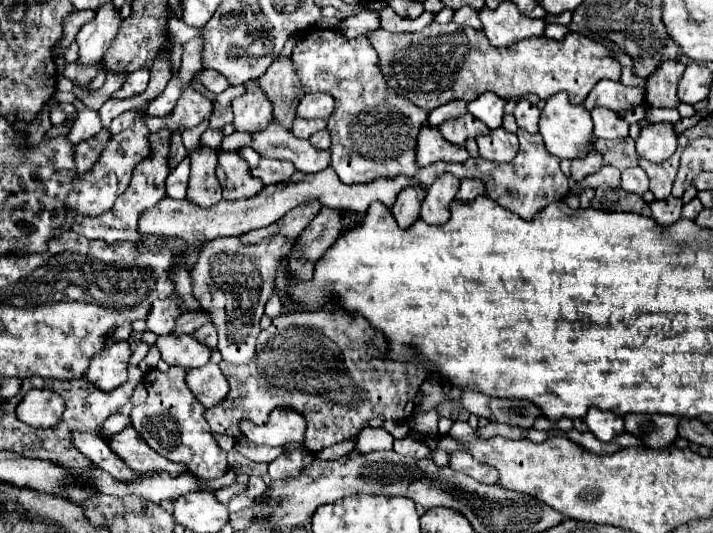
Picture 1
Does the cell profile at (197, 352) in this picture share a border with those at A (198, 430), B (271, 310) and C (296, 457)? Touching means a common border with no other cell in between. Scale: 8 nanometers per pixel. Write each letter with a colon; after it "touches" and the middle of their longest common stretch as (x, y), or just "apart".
A: touches (179, 366)
B: apart
C: apart

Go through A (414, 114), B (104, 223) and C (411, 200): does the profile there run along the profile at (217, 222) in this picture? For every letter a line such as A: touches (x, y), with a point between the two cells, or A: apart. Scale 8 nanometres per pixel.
A: touches (371, 181)
B: touches (157, 234)
C: touches (400, 191)

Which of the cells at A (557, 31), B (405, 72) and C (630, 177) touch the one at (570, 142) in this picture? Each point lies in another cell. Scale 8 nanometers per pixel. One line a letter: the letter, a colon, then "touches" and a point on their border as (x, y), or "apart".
A: apart
B: touches (567, 97)
C: apart

